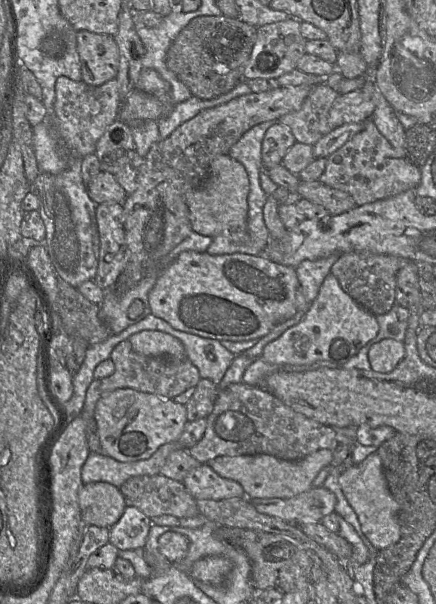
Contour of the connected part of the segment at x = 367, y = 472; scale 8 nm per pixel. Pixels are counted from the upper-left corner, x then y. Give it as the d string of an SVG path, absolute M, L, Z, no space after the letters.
M377 452L369 454L362 462L343 471L338 482L358 517L362 533L371 545L376 550L382 550L396 544L401 538L399 505L388 488Z

